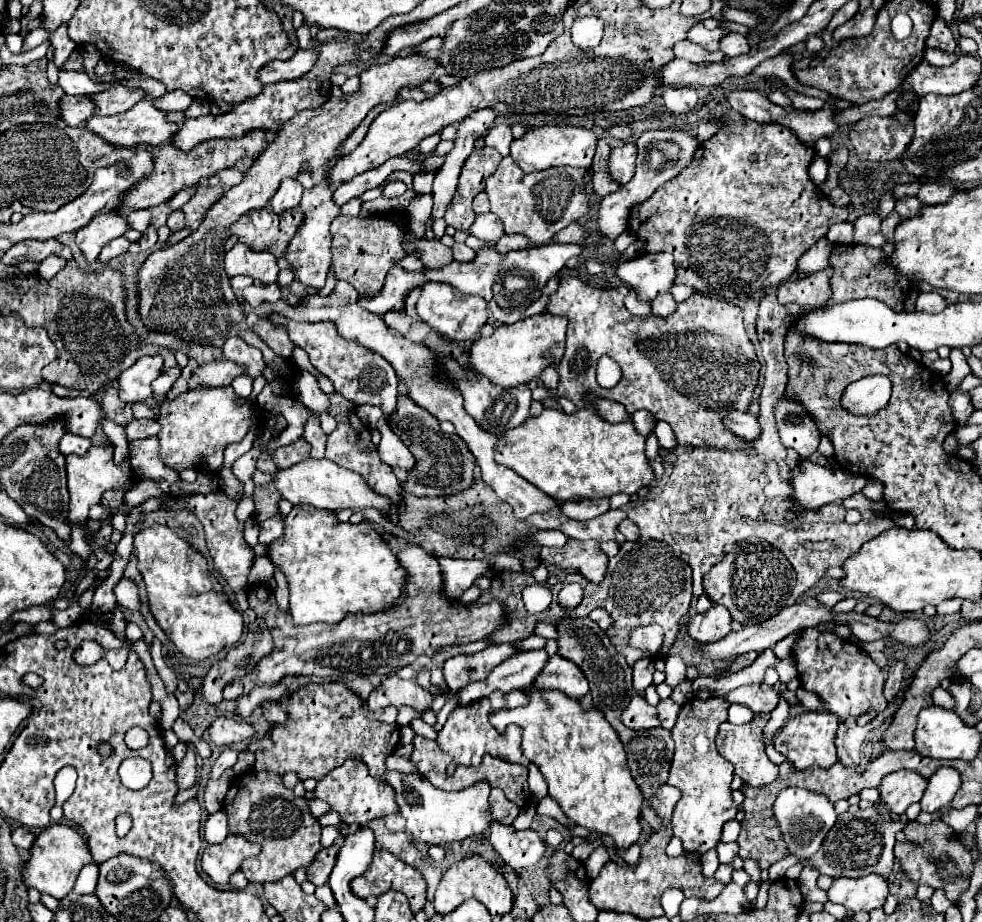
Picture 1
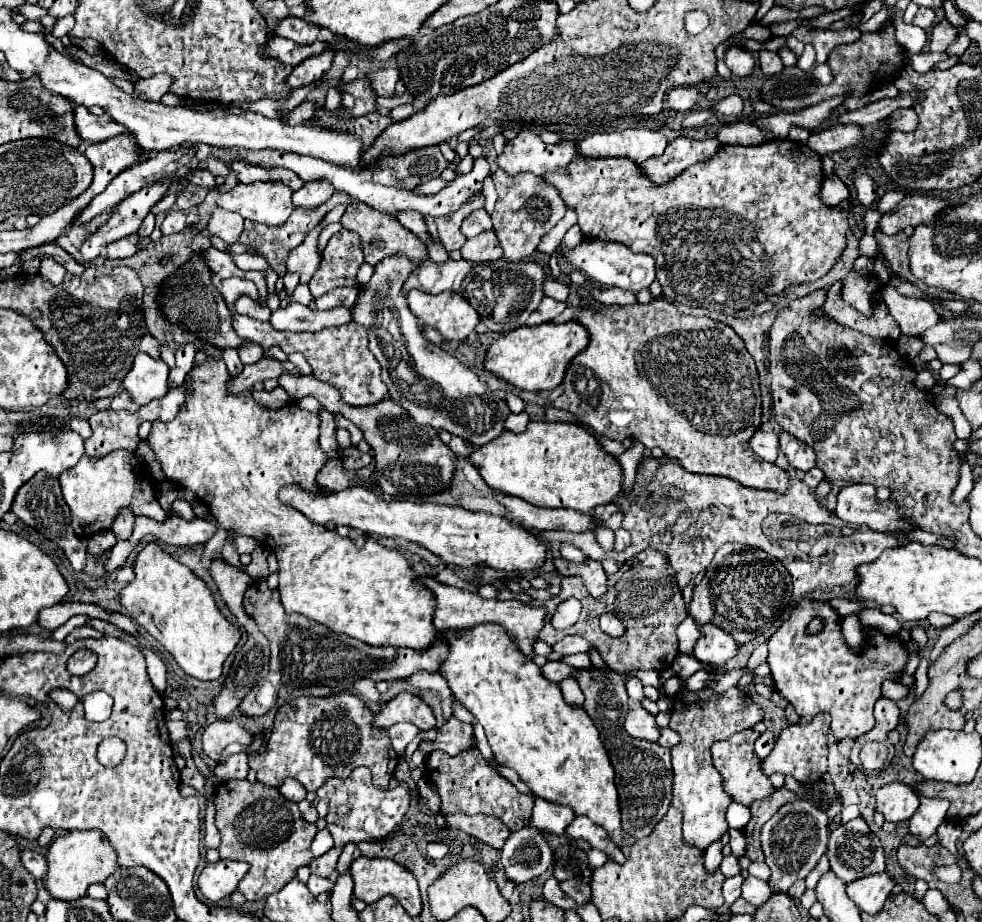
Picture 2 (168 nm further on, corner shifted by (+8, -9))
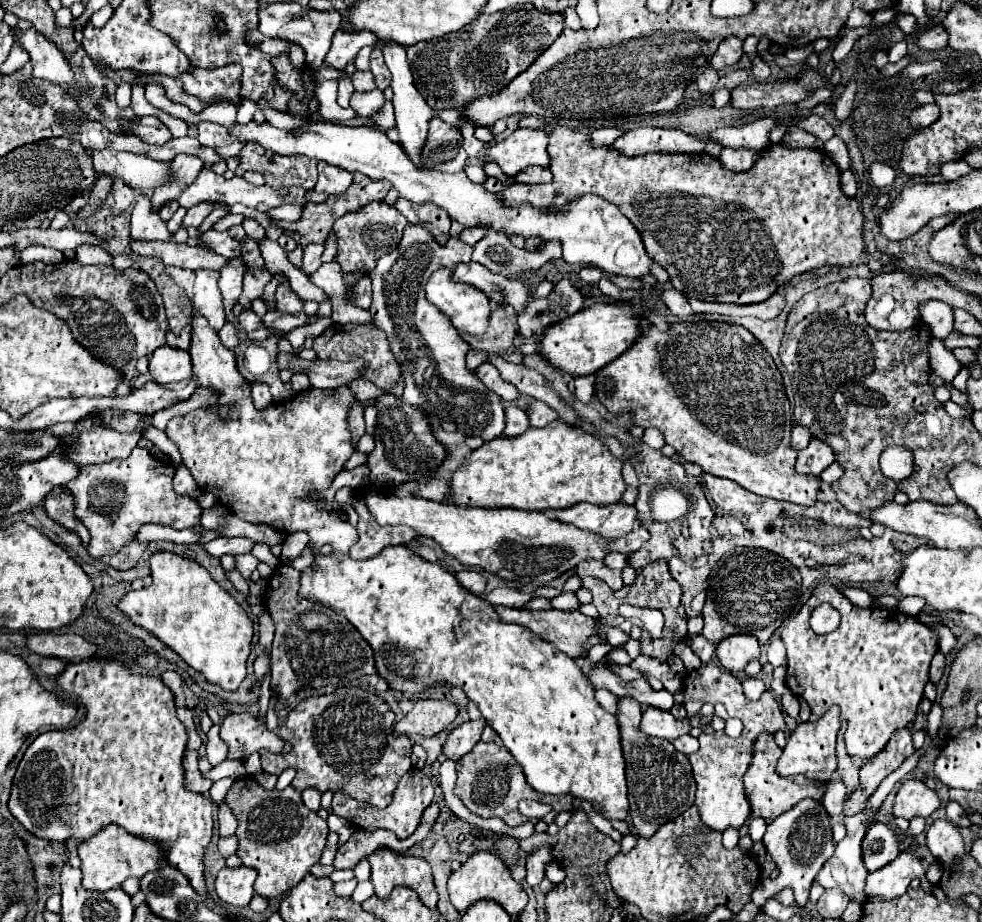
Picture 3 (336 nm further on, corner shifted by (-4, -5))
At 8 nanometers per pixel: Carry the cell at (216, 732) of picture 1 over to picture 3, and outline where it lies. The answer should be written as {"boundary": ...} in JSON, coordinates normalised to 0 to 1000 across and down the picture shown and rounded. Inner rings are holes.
{"boundary":[[[255,772],[244,774],[232,774],[224,790],[224,800],[234,809],[234,824],[251,824],[257,816],[263,816],[267,811],[287,818],[289,803],[271,790],[261,777]]]}

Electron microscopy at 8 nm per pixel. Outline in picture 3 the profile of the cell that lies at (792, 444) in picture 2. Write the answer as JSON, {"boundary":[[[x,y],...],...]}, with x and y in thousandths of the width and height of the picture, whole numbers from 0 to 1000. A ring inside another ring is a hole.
{"boundary":[[[829,475],[823,486],[813,490],[813,501],[811,501],[811,510],[815,514],[829,514],[835,516],[847,501],[849,501],[849,490],[845,488],[845,484],[841,484],[837,477]]]}

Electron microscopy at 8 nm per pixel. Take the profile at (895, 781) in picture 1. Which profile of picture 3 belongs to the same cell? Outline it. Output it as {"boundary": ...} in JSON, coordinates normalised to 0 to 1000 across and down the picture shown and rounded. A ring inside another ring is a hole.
{"boundary":[[[921,846],[910,868],[910,885],[919,885],[925,889],[931,885],[945,887],[955,876],[957,866],[953,857],[945,855],[939,846]]]}

